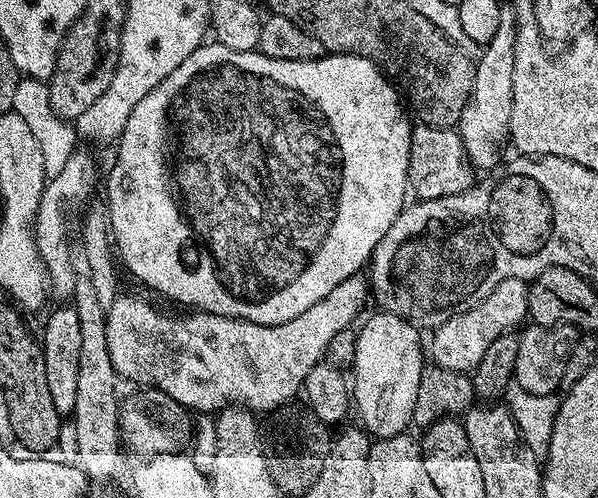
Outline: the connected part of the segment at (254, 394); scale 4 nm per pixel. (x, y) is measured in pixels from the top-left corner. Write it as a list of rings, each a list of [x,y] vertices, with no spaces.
[[[361,275],[350,276],[332,294],[320,298],[316,306],[304,310],[292,322],[276,326],[264,326],[247,320],[237,320],[227,316],[217,316],[211,312],[195,311],[187,320],[157,312],[146,300],[138,296],[119,294],[108,305],[106,330],[108,357],[114,372],[123,381],[131,380],[146,390],[163,392],[168,398],[187,410],[217,413],[227,406],[249,408],[255,414],[269,414],[282,405],[291,403],[294,396],[303,391],[308,370],[325,357],[328,346],[340,330],[351,327],[358,315],[363,315],[362,307],[368,304],[368,284]]]

